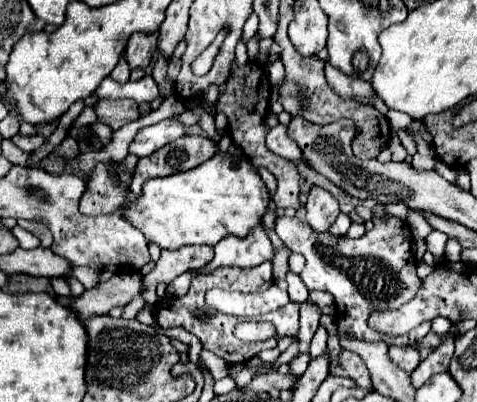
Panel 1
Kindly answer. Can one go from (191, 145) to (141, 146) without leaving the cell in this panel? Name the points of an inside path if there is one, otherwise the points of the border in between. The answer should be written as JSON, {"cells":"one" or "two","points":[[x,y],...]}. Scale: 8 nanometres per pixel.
{"cells":"two","points":[[139,159],[154,154],[167,144],[186,135]]}

